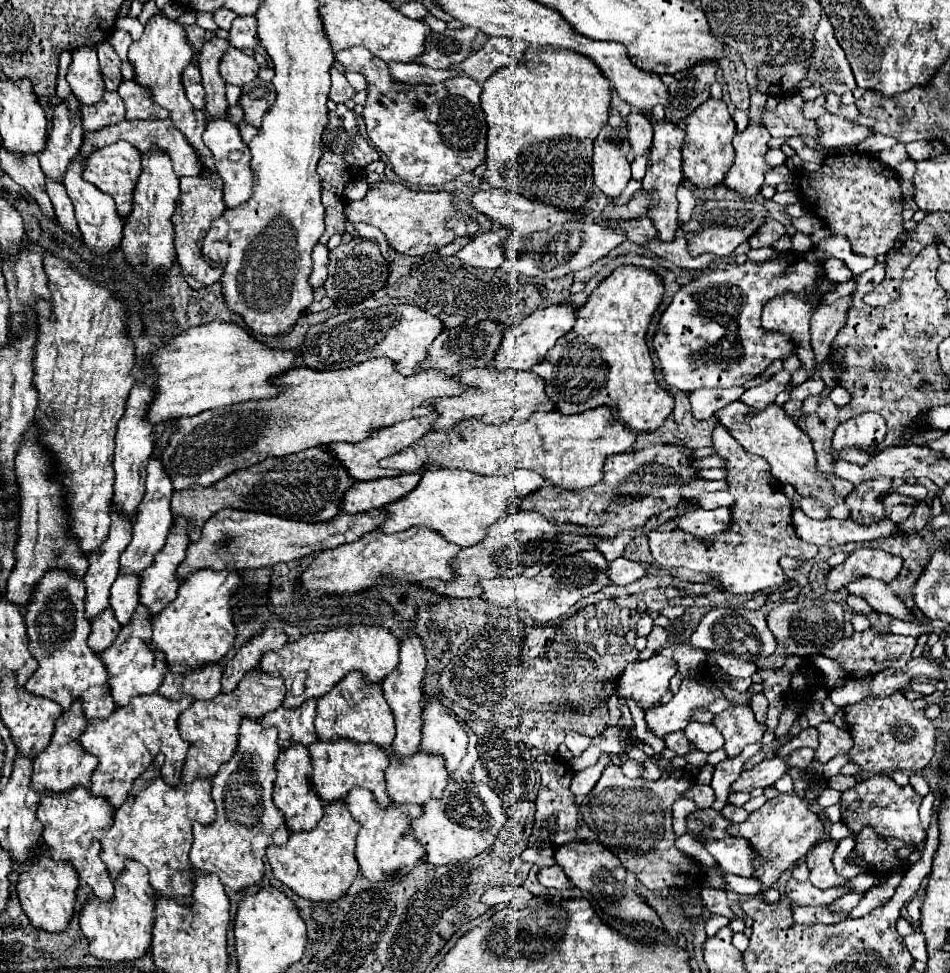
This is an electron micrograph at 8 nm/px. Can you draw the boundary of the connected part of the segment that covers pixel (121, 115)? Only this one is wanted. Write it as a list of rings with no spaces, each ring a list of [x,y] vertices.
[[[105,91],[103,99],[97,105],[81,105],[83,129],[97,131],[107,125],[117,125],[125,119],[125,105],[117,91]]]

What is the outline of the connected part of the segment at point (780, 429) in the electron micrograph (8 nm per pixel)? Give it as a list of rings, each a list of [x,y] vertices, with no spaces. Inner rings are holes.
[[[733,401],[727,407],[715,411],[715,417],[729,429],[729,433],[753,455],[763,457],[771,465],[771,473],[775,479],[783,483],[791,483],[797,493],[801,495],[813,495],[821,499],[827,507],[833,507],[839,499],[845,499],[853,491],[855,485],[837,479],[835,475],[825,475],[819,473],[815,467],[815,453],[813,453],[813,443],[807,437],[799,425],[795,425],[793,417],[785,413],[781,405],[769,405],[769,409],[763,409],[757,413],[757,409],[749,409],[743,401]]]

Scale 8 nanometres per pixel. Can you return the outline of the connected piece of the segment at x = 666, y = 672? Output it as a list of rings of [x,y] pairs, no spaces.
[[[653,655],[651,659],[629,663],[615,683],[615,695],[633,699],[641,709],[649,709],[667,691],[669,681],[677,673],[673,657]]]

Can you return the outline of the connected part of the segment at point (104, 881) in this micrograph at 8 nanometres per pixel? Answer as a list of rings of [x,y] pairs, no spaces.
[[[89,787],[73,789],[69,793],[41,795],[39,809],[37,809],[37,819],[45,827],[43,841],[49,847],[49,855],[57,861],[63,861],[63,859],[69,861],[77,869],[79,877],[101,899],[113,897],[113,881],[109,877],[109,871],[105,869],[105,863],[99,857],[101,843],[91,841],[91,845],[89,845],[89,833],[95,829],[109,827],[113,823],[113,813],[115,813],[115,809],[109,805],[109,801],[105,801],[103,797],[97,797],[97,795],[91,795]]]

